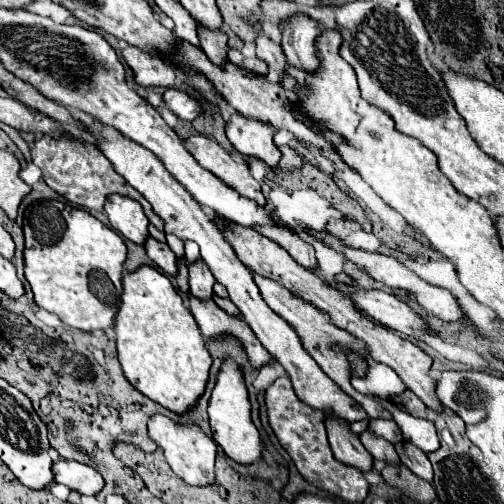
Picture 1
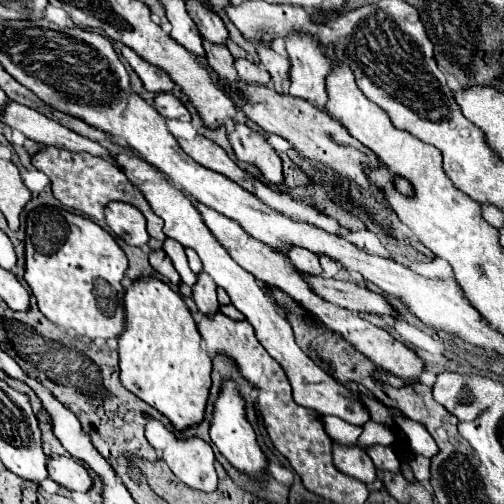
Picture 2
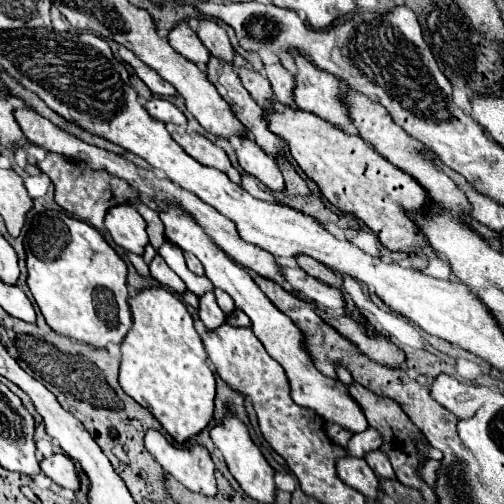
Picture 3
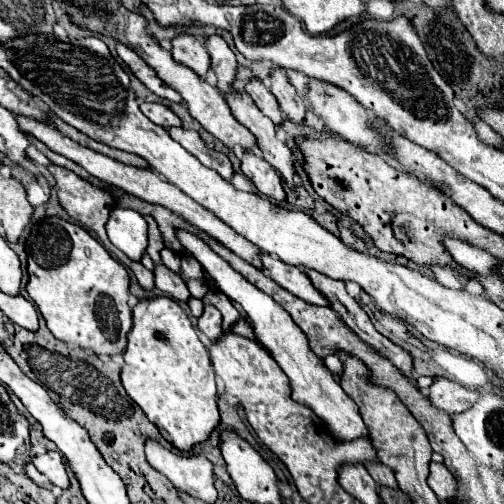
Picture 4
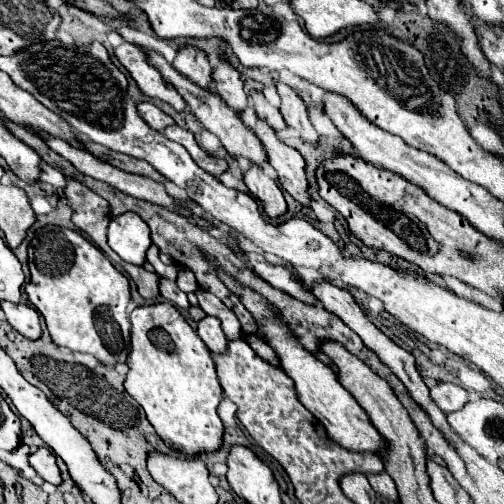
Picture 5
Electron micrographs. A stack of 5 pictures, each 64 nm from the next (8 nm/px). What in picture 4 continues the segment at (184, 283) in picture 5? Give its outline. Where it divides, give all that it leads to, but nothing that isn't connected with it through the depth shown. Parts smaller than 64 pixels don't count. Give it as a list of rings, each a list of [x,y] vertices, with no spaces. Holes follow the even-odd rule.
[[[182,260],[182,272],[180,272],[180,278],[184,282],[188,280],[196,280],[196,278],[202,278],[202,268],[196,260]]]

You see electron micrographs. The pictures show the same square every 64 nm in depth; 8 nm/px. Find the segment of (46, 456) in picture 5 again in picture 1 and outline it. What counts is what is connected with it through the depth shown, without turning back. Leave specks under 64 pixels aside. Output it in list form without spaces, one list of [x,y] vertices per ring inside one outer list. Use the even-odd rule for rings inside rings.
[[[58,460],[52,464],[54,480],[58,484],[68,486],[78,494],[96,494],[104,486],[102,476],[88,464],[80,464],[74,460]]]

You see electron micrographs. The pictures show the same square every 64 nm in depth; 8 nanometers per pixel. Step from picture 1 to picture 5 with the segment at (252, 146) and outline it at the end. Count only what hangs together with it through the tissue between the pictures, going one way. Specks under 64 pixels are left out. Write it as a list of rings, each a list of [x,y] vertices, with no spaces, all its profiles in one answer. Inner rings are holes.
[[[252,164],[250,170],[244,174],[244,182],[246,182],[250,194],[256,200],[260,200],[262,212],[268,220],[278,220],[282,214],[286,214],[286,202],[284,202],[278,182],[274,182],[270,176],[266,176],[262,168],[256,168]]]

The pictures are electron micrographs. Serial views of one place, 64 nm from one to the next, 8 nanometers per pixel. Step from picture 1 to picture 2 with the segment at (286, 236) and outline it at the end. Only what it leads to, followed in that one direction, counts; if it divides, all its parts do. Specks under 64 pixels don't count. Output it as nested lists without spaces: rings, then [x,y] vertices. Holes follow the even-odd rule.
[[[292,248],[292,252],[288,252],[288,256],[292,258],[294,266],[304,272],[304,274],[322,274],[322,266],[318,262],[318,256],[314,252],[308,252],[306,248]]]

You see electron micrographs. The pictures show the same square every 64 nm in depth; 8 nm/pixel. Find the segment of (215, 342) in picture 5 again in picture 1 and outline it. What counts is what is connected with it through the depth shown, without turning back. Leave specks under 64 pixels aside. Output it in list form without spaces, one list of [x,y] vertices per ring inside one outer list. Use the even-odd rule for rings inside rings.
[[[196,262],[190,266],[190,292],[198,300],[212,300],[214,296],[214,276],[208,272],[204,262]]]

